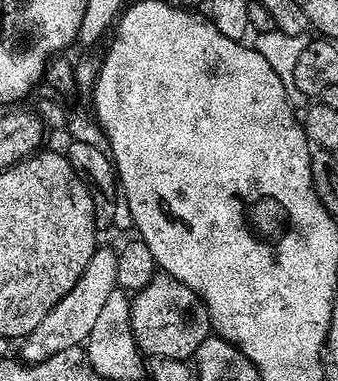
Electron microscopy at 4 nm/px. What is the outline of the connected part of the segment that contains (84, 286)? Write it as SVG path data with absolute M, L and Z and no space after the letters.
M99 246L92 253L92 261L88 261L76 285L72 285L72 289L68 289L68 293L64 293L64 297L60 297L58 304L50 310L48 317L44 317L44 321L40 321L40 325L36 325L36 329L32 329L32 333L21 340L21 362L39 363L52 353L60 353L63 349L81 347L85 344L89 333L95 327L99 312L102 312L103 304L107 302L108 295L118 287L117 257L118 252L114 247Z

